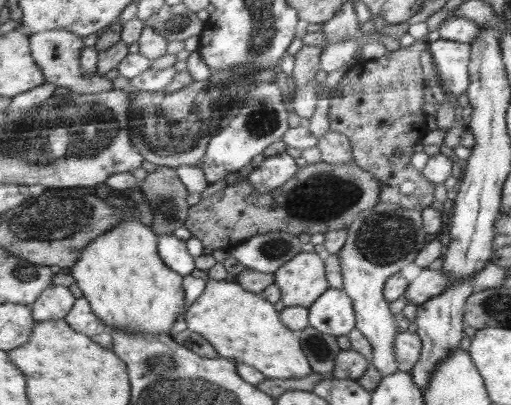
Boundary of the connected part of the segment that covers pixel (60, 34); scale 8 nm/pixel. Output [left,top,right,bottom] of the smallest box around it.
[30,29,114,94]

